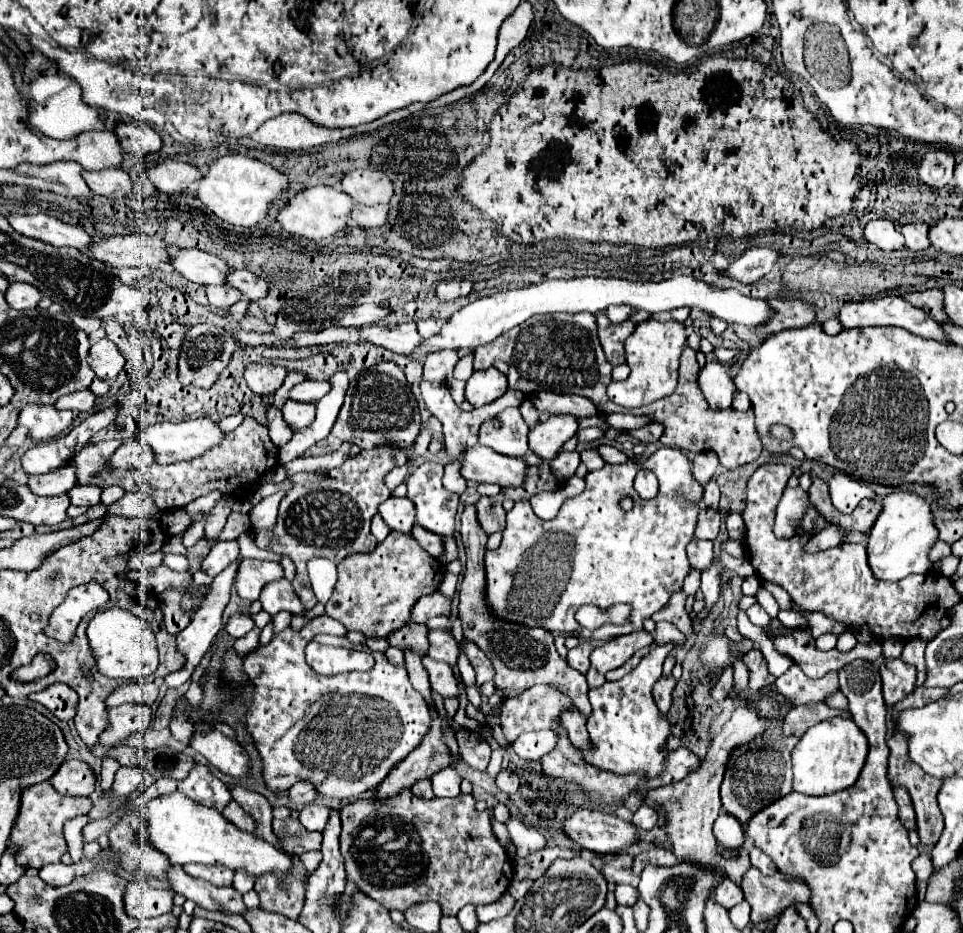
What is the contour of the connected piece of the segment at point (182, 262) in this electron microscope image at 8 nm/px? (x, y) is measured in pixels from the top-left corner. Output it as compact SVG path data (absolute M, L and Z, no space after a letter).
M177 248L169 254L169 266L195 284L219 284L225 286L225 276L231 268L217 256L201 252L197 248Z

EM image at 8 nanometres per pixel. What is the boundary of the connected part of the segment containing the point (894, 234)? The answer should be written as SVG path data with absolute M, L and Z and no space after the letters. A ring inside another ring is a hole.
M885 218L871 220L863 228L863 238L881 250L899 250L905 246L903 234L895 228L895 224L891 224L891 220L885 220Z

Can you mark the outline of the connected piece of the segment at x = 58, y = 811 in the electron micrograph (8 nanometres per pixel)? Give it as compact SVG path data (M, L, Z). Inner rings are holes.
M41 782L23 790L19 816L11 830L11 842L19 848L15 852L19 866L23 868L43 868L47 864L59 862L59 858L67 852L67 842L63 838L63 824L75 816L89 814L93 808L89 798L73 798L73 796L59 796L49 782Z

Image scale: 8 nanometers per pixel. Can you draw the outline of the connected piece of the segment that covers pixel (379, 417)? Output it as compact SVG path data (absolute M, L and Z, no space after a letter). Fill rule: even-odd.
M381 362L361 372L347 388L345 404L325 440L311 446L307 456L319 456L335 452L343 442L353 442L361 450L371 450L381 444L411 448L421 430L421 418L417 400L405 380L403 370L393 362Z

